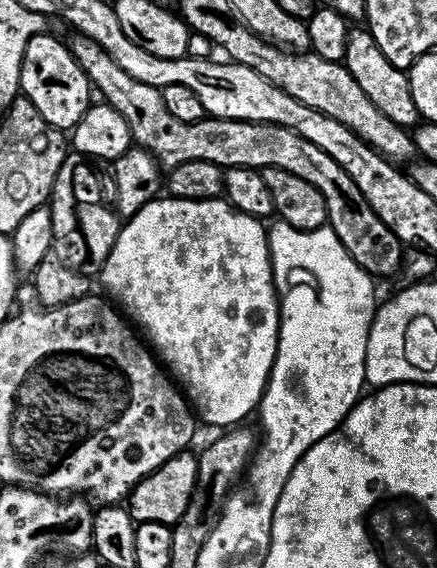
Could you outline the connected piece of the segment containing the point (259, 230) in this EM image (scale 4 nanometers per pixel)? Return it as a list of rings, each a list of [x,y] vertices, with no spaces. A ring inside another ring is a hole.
[[[171,196],[153,198],[125,222],[128,223],[119,227],[116,242],[110,247],[104,267],[100,269],[99,281],[104,281],[105,288],[109,290],[107,293],[129,315],[132,313],[136,317],[135,325],[141,331],[144,329],[152,337],[151,349],[158,355],[159,361],[170,371],[171,377],[182,387],[187,401],[191,403],[195,413],[201,419],[204,417],[210,425],[220,426],[216,428],[232,428],[243,423],[244,417],[251,410],[253,413],[260,405],[260,396],[264,392],[264,387],[268,385],[268,376],[272,370],[272,359],[276,356],[275,343],[280,331],[280,304],[276,285],[272,279],[272,257],[268,255],[268,230],[265,223],[254,216],[243,214],[241,210],[235,210],[223,197],[210,200],[182,200]]]

